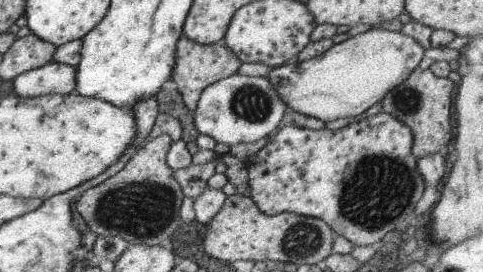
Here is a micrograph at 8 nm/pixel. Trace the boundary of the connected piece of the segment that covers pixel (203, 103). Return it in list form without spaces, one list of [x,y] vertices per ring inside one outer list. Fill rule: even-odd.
[[[238,74],[220,79],[202,89],[192,111],[198,133],[227,146],[251,143],[279,128],[287,107],[267,77],[246,77]]]

